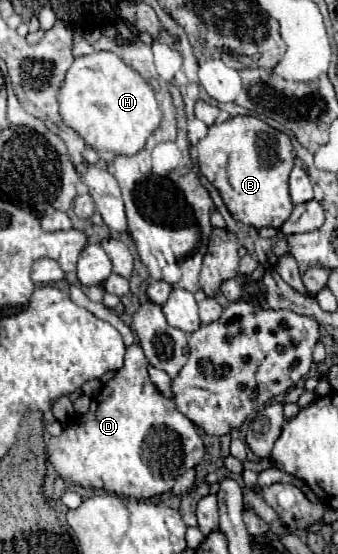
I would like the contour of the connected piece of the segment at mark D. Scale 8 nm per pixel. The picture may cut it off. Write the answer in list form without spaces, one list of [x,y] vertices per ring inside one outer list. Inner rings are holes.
[[[131,344],[125,352],[125,364],[115,372],[115,376],[101,388],[101,392],[93,398],[91,408],[85,416],[69,422],[61,436],[51,438],[47,442],[49,462],[55,466],[59,476],[77,484],[85,490],[103,490],[119,496],[131,496],[137,500],[161,496],[169,492],[175,480],[185,474],[185,470],[197,466],[205,454],[205,446],[201,436],[195,430],[195,424],[179,412],[173,400],[161,396],[153,382],[149,380],[147,360],[139,344]]]

